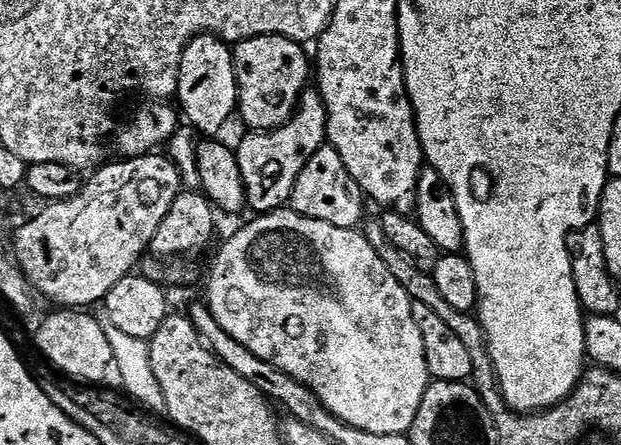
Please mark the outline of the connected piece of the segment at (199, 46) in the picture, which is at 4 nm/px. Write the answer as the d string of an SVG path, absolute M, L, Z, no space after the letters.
M203 34L186 47L180 62L176 100L181 115L190 119L192 127L206 132L202 134L218 134L229 122L230 115L238 112L238 79L234 69L234 54L227 41L219 40L213 34Z

